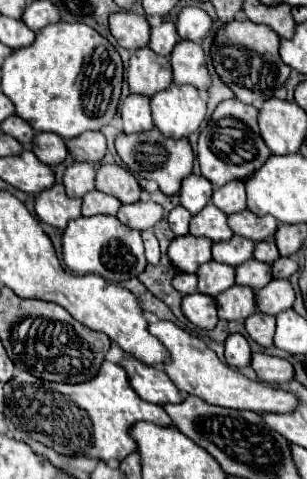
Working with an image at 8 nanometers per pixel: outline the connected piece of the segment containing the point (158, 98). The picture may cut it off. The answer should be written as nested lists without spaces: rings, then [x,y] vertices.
[[[172,83],[166,91],[160,91],[158,95],[154,95],[150,99],[152,103],[152,119],[156,123],[156,127],[172,139],[182,139],[182,137],[190,137],[194,131],[200,129],[200,125],[206,119],[206,99],[200,95],[200,91],[196,87],[190,85],[176,85]]]

